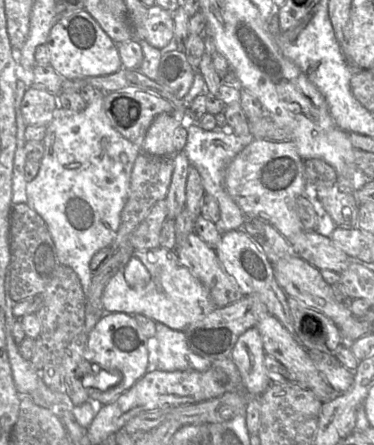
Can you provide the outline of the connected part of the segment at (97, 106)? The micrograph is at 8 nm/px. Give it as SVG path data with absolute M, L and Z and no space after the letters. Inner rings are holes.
M97 92L81 111L61 107L54 111L42 140L44 154L39 172L26 186L26 203L45 221L59 263L74 270L86 298L93 277L90 260L97 251L110 246L116 236L133 164L143 151L110 125L103 109L104 95Z

